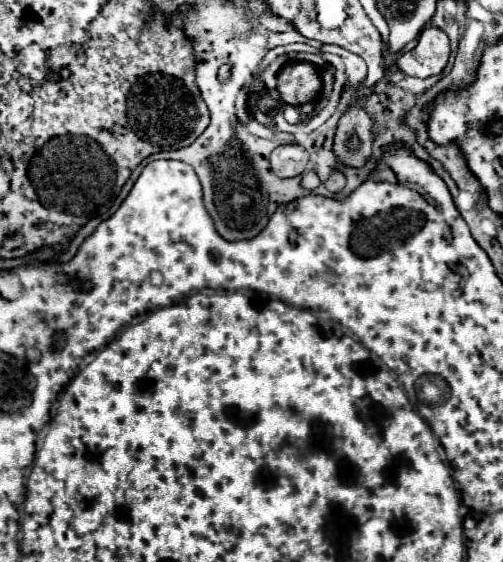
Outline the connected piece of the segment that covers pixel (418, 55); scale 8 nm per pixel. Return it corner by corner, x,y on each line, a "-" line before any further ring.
425,27
419,35
415,49
401,53
397,69
411,77
439,75
449,59
449,37
439,27

